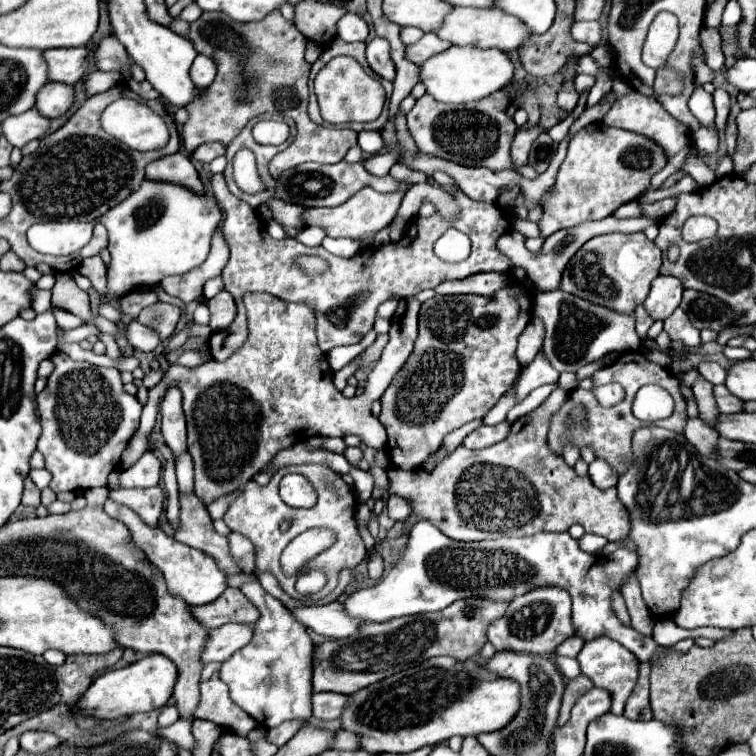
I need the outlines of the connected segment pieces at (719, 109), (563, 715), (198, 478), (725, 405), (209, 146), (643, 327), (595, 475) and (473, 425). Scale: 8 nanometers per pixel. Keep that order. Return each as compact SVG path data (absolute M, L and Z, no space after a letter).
M714 90L712 93L715 108L715 125L718 130L724 130L726 118L730 113L731 99L726 90Z
M580 674L578 678L572 678L572 680L566 682L566 688L564 688L564 694L562 694L562 706L560 706L558 726L564 724L564 722L568 720L568 716L570 716L570 708L572 708L574 700L576 700L578 696L582 696L584 692L588 692L590 688L592 688L592 682L590 682L584 674Z
M248 292L244 294L244 306L248 316L248 340L240 350L236 350L228 360L216 362L208 360L198 368L176 366L174 382L182 392L182 408L188 424L190 456L194 462L194 490L196 496L208 506L218 496L224 496L236 488L242 488L256 472L260 472L276 452L296 444L306 442L312 436L360 436L370 448L384 448L386 430L370 414L372 404L388 388L394 374L408 360L414 340L418 334L418 310L420 302L416 298L406 298L398 302L392 316L390 342L386 344L380 360L368 378L368 390L362 396L346 400L332 384L332 370L328 366L326 354L316 344L316 312L306 302L284 302L272 294Z
M714 386L714 398L716 398L716 406L722 414L734 414L734 412L740 412L742 410L742 400L732 396L726 386Z
M218 142L205 143L192 152L192 158L196 158L198 162L212 162L216 156L222 156L224 152L226 148Z
M638 306L638 310L636 310L636 332L638 332L638 336L640 336L640 338L644 338L644 336L646 336L648 328L652 326L652 322L654 322L654 320L646 314L644 306Z
M596 458L590 464L588 474L590 474L592 482L600 488L608 488L608 486L614 486L618 482L618 474L608 466L608 462L604 462L604 458Z
M472 420L472 422L468 422L468 424L464 424L462 428L454 430L452 434L448 434L448 436L444 438L444 442L442 442L442 446L446 448L446 452L450 454L456 446L460 446L460 444L462 444L462 440L464 440L470 432L474 432L480 424L482 424L482 420Z

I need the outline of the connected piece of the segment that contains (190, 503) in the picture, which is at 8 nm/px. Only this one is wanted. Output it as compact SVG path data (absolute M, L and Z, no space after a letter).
M180 496L180 530L174 534L174 538L182 544L188 544L196 550L202 550L208 554L220 570L224 570L226 576L242 576L244 570L238 566L238 562L230 554L228 540L214 532L212 520L204 508L204 504L194 496Z

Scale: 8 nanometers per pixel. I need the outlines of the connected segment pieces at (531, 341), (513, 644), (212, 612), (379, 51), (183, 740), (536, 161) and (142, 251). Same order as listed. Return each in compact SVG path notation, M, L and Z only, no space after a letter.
M532 318L518 340L516 358L522 366L528 366L534 360L534 356L538 354L538 350L542 346L542 340L544 340L544 326L538 318Z
M544 586L530 590L528 594L522 594L520 598L514 598L510 602L510 612L502 618L494 620L488 626L488 642L496 650L514 650L514 652L530 652L530 654L550 654L574 634L572 622L570 622L570 594L566 590L560 590L558 586Z
M228 588L216 602L204 604L204 606L190 606L192 616L204 626L204 628L218 628L226 622L242 622L242 624L254 624L260 618L260 612L246 600L246 596L238 588Z
M374 38L368 42L366 60L378 76L382 76L386 80L394 80L396 70L394 70L394 64L390 60L390 46L384 38Z
M178 718L178 722L174 726L162 730L162 736L176 742L176 744L180 744L186 750L192 750L192 746L194 746L192 740L194 738L190 734L190 722L192 722L192 718Z
M542 132L536 142L532 144L532 150L530 150L530 160L528 164L532 168L536 168L538 172L544 172L552 160L552 156L556 154L556 148L558 144L548 136L548 132Z
M148 178L140 184L140 190L132 192L124 202L108 210L108 214L100 216L98 222L106 226L108 230L108 250L110 250L110 266L108 266L108 284L106 294L102 296L106 302L120 300L122 296L130 294L138 288L154 288L158 286L166 276L184 274L196 266L200 266L208 252L212 234L220 226L222 210L214 198L208 194L198 194L194 190L186 190L186 186L172 184L172 182L150 182Z

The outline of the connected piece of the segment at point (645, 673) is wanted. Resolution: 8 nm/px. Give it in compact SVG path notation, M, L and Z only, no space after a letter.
M640 664L638 684L634 692L630 694L626 708L624 708L624 716L630 720L650 720L652 718L650 702L648 702L648 686L650 686L648 676L650 676L650 664Z

